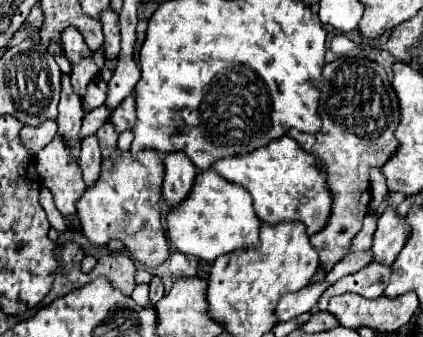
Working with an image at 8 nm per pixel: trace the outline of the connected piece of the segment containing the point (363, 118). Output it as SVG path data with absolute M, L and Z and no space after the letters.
M341 56L323 68L325 84L319 100L319 116L323 128L317 134L303 134L289 130L287 134L299 142L303 150L315 154L323 170L327 172L327 182L333 192L333 214L321 232L311 236L313 248L319 252L319 266L331 272L337 262L341 262L351 240L363 226L363 218L371 202L371 182L369 170L373 166L383 166L397 152L395 130L401 122L399 98L391 86L391 80L381 64L363 56Z

